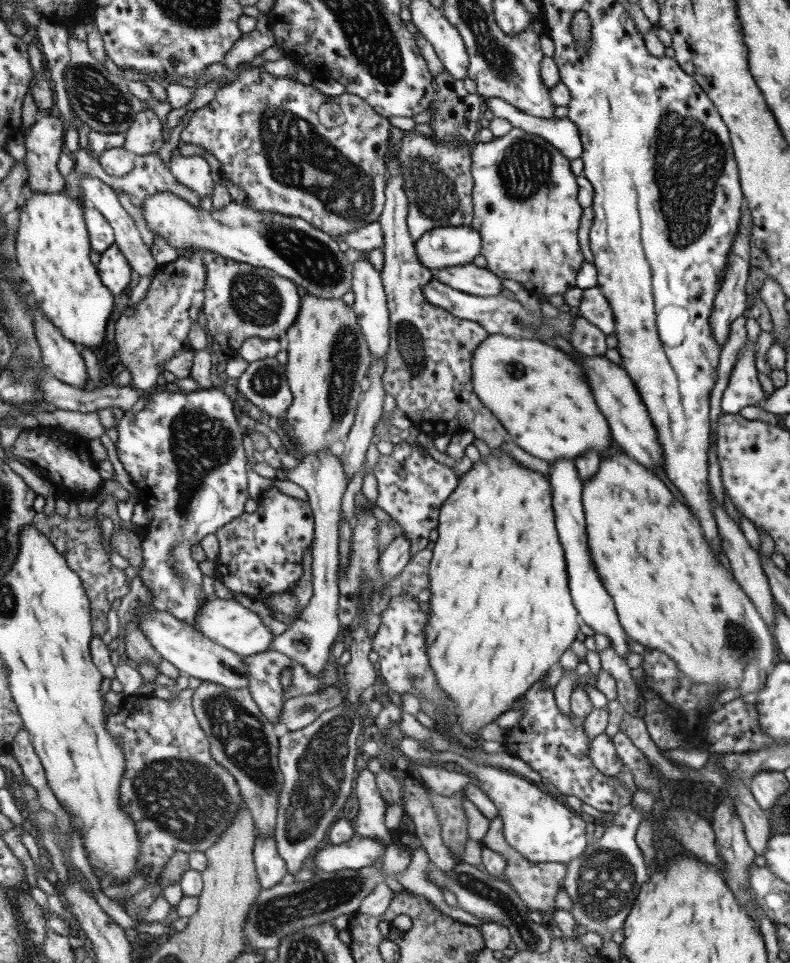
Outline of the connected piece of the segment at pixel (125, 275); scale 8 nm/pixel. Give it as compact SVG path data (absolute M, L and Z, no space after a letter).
M117 243L101 254L98 269L99 274L102 275L103 284L115 296L128 291L136 280L131 263Z

